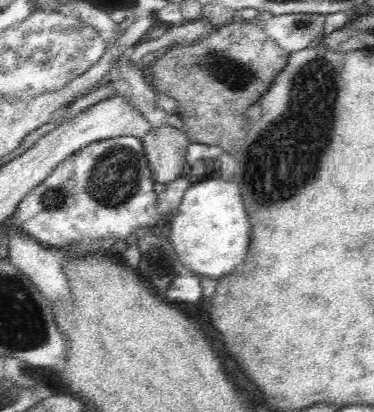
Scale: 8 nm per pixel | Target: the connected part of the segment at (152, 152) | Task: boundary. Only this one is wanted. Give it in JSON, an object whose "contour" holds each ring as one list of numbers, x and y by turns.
{"contour":[[164,124,151,128,141,139,154,182,167,185,187,173,192,143,184,128]]}

